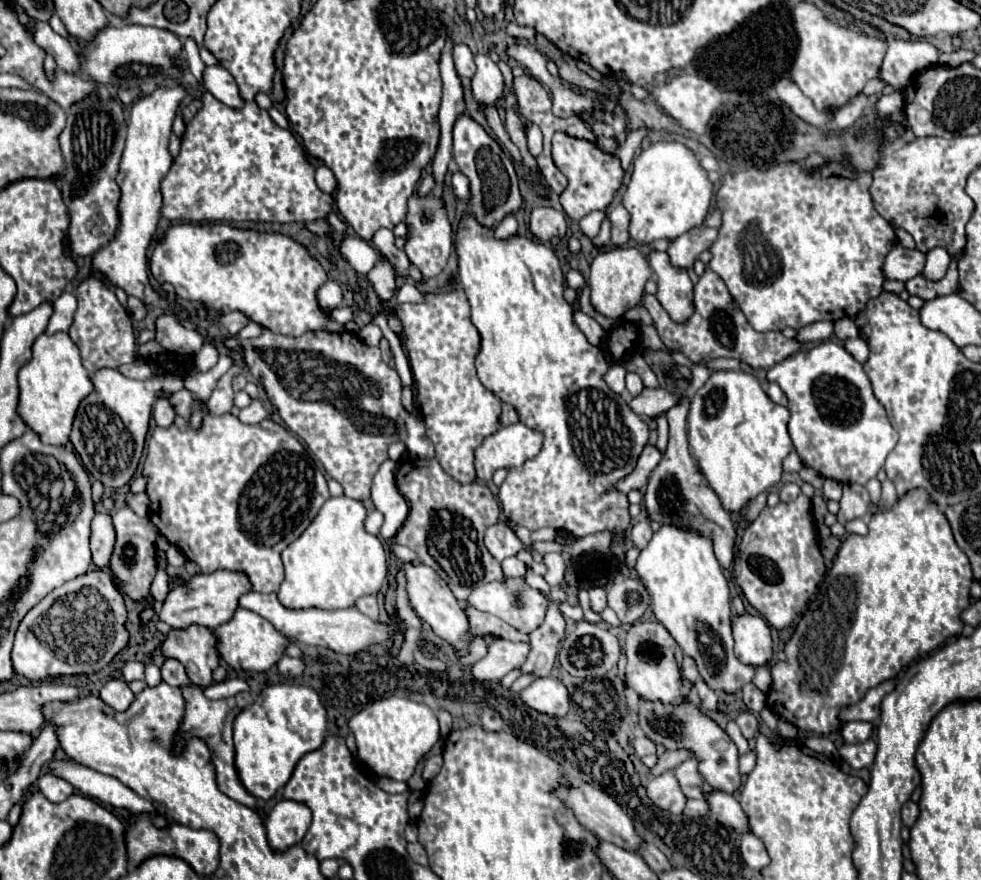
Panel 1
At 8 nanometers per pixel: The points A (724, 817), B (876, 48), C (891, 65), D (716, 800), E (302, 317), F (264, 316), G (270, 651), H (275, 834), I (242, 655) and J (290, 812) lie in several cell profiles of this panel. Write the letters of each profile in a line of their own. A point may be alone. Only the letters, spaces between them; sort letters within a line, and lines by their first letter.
A D
B
C
E F
G I
H J

